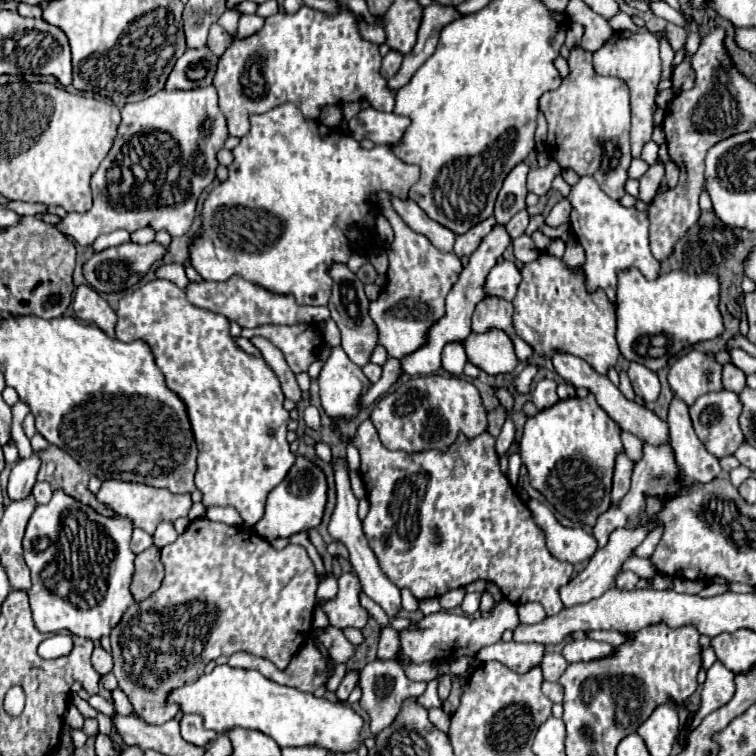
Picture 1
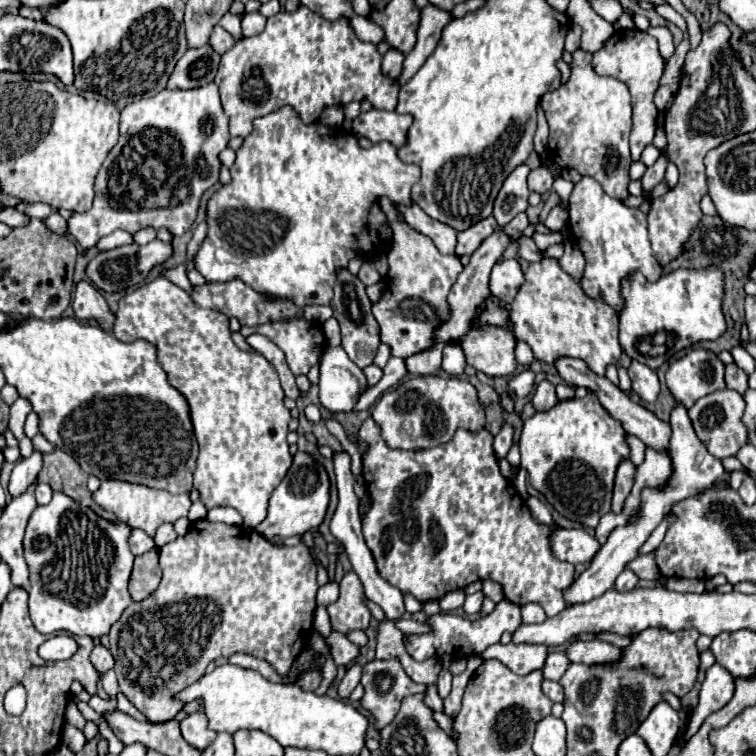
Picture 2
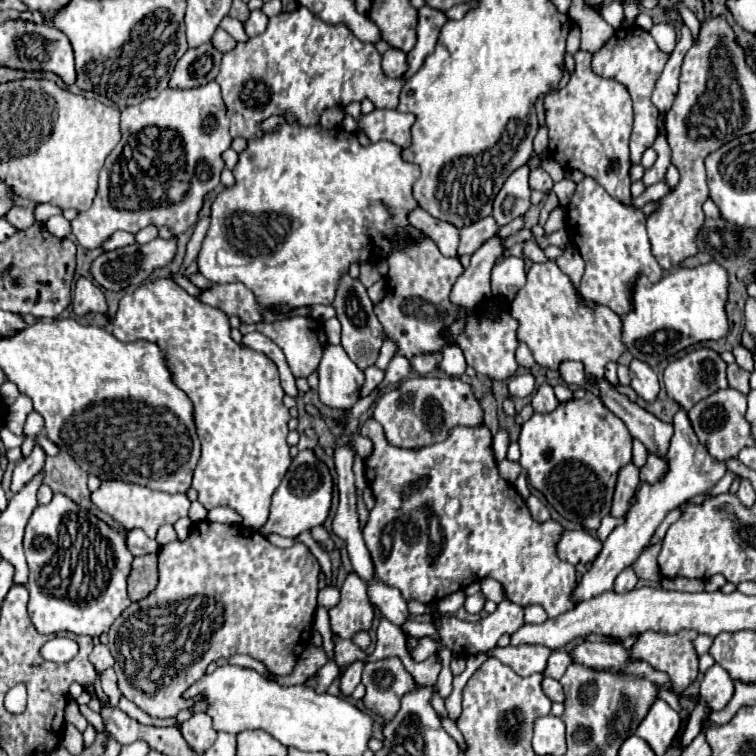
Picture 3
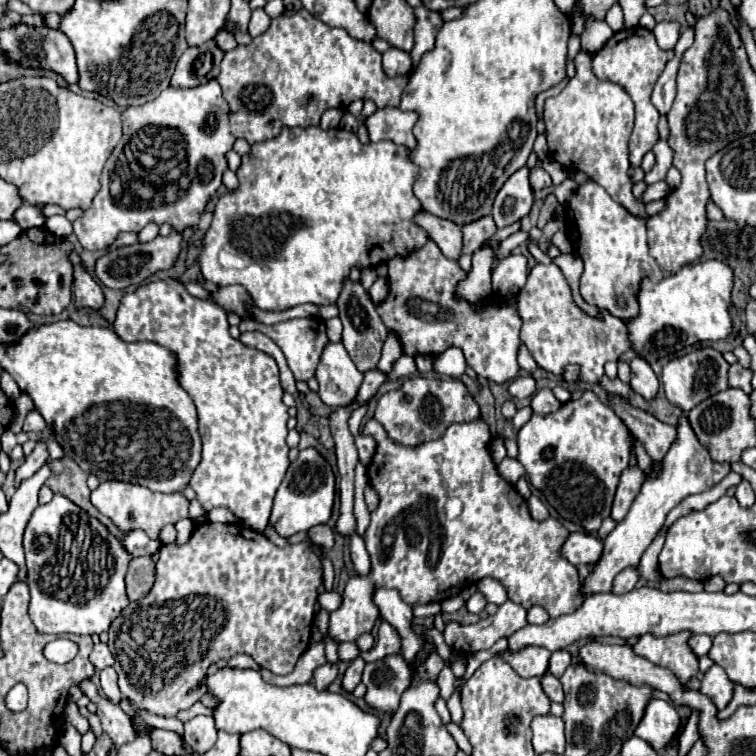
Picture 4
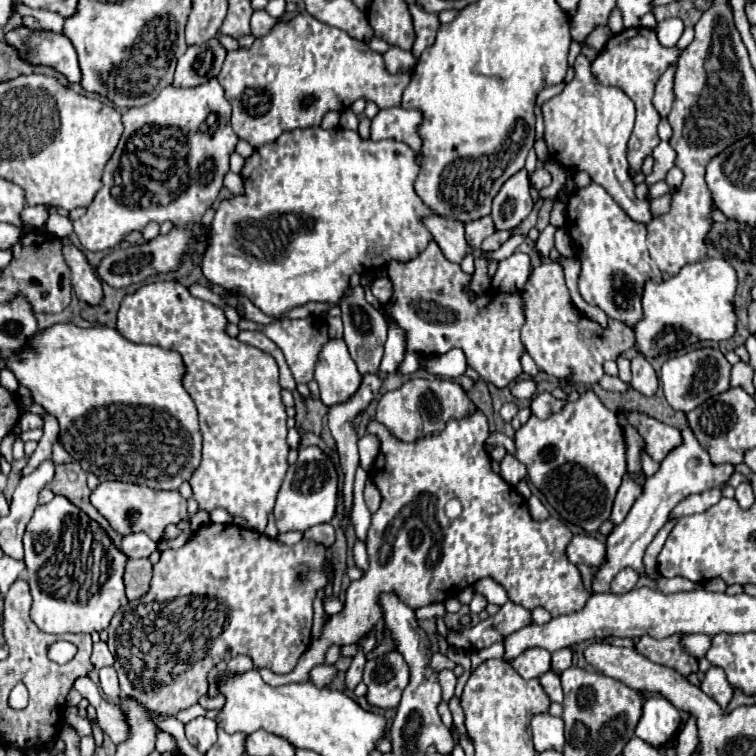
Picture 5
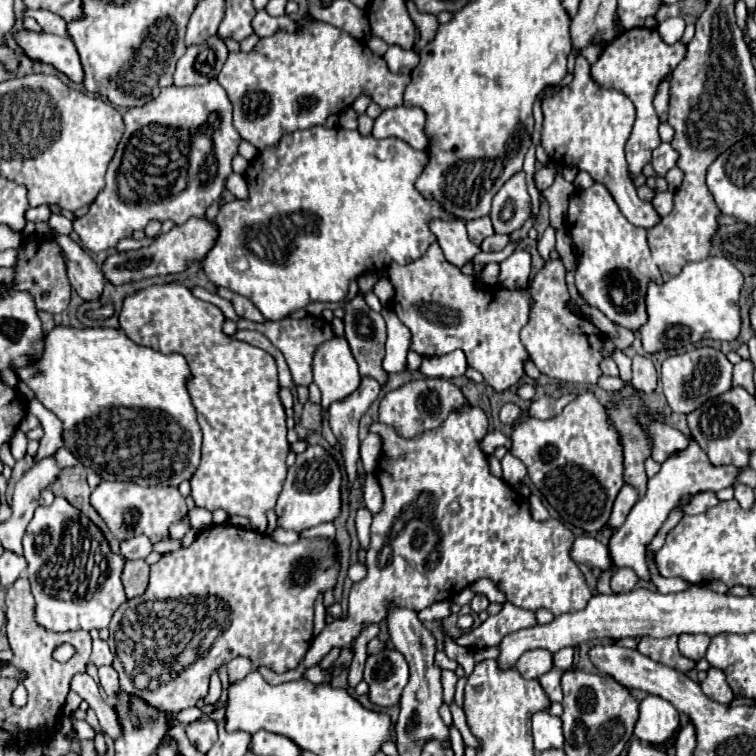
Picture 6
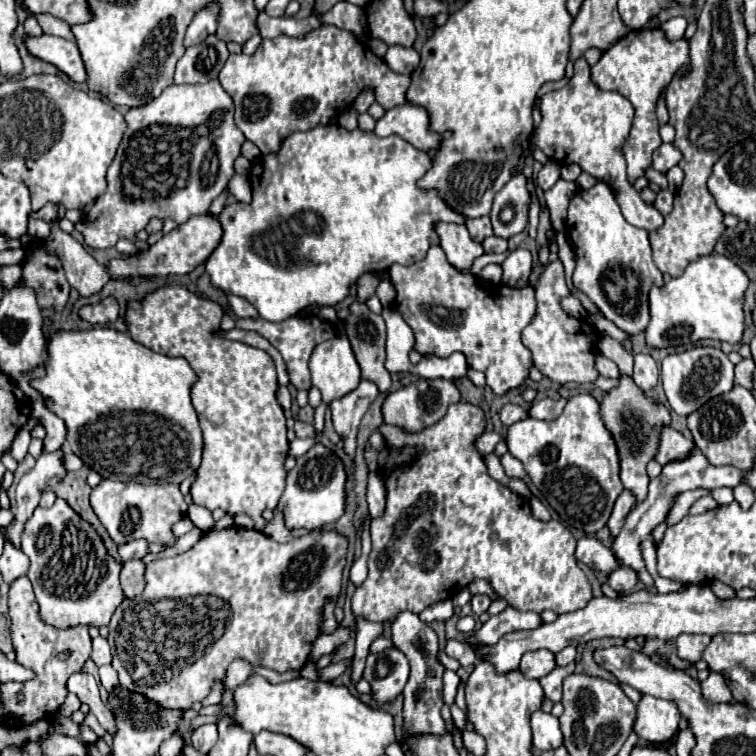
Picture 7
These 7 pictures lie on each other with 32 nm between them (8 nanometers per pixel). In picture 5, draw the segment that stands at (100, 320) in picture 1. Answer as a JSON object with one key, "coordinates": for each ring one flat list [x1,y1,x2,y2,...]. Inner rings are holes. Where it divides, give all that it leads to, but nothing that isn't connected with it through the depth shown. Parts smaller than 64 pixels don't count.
{"coordinates":[[60,238,64,246,64,258,70,266,70,280,72,288,78,298,86,304,100,304,102,300,102,278,98,276,96,268,90,266,88,258,80,248,76,248,70,238]]}

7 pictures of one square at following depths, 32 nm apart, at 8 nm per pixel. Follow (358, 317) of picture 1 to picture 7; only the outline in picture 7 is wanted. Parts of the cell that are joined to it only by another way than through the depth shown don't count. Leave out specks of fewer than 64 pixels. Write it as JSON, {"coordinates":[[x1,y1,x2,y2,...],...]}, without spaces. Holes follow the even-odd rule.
{"coordinates":[[352,302,350,316,346,318,346,332,354,350,354,356,362,370,362,380,370,380,380,392,390,390,390,372,384,366,386,360,386,326,384,318,370,312,364,302]]}

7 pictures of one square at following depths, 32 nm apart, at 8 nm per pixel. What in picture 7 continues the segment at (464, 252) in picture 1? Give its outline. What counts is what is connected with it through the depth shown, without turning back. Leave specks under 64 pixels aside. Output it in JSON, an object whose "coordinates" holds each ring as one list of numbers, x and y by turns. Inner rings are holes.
{"coordinates":[[480,216,480,218,470,218,470,220,466,220,466,228,468,228,470,236,472,236,476,242,482,242,484,238,492,236,492,224,490,224,490,218,488,218,488,216]]}

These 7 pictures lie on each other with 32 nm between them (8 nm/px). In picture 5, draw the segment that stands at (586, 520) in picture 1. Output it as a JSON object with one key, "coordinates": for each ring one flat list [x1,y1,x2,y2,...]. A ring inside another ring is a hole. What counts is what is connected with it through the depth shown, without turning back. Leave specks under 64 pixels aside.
{"coordinates":[[588,390,588,392,584,392,576,402,568,402,558,414,552,414,552,416,546,418,546,420,540,420,540,418,536,418,536,416,530,416,530,420,516,430,516,434,514,434,514,446,516,446,514,456,526,466,530,482,546,496,548,504,550,504,566,522,572,522,572,524,584,528,588,534,598,532,600,526,602,526,602,522,606,522,606,520,610,518,610,510,612,510,614,496,616,496,616,492,618,492,618,488,620,488,620,484,622,484,622,476,626,474,626,468,624,468,624,434,620,432,620,426,616,424,616,414,614,414,612,410,608,410,608,408,598,400,598,396,596,396,592,390]]}

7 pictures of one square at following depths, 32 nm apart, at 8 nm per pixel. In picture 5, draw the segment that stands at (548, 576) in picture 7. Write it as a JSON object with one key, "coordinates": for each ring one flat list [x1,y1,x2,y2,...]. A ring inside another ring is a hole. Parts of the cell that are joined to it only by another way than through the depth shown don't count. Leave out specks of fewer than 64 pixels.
{"coordinates":[[474,410,472,414,462,416,458,420,450,418,446,422,446,428,438,436,428,434,414,442,398,440,384,424,376,420,368,424,368,434,376,434,382,444,376,464,370,472,382,494,382,506,376,514,372,514,372,526,368,530,368,544,366,544,368,570,362,580,350,584,346,592,344,610,332,616,324,624,320,638,310,644,306,654,300,658,300,664,288,674,274,674,268,668,258,668,264,682,272,686,282,686,282,684,308,680,308,672,314,666,324,664,326,650,332,644,336,646,356,644,360,636,364,636,370,628,374,628,382,620,384,612,378,600,382,594,390,594,390,592,396,594,400,602,404,602,408,608,418,610,434,602,456,598,464,588,472,586,480,578,490,576,506,590,508,600,528,610,542,606,552,616,560,616,584,608,586,600,590,598,590,592,582,584,580,570,566,556,566,546,572,540,572,532,556,518,548,518,544,522,532,520,528,512,528,502,508,482,504,482,498,474,492,472,490,456,484,450,484,442,490,434,488,420,480,410],[450,498,458,498,462,504,462,514,454,520,450,520,444,512,444,506]]}

